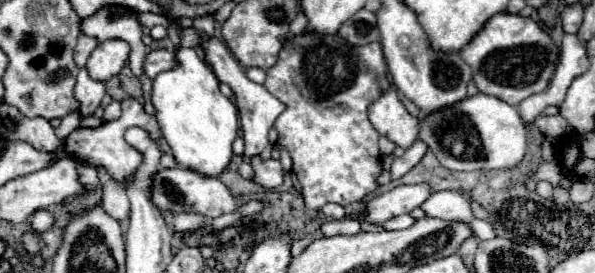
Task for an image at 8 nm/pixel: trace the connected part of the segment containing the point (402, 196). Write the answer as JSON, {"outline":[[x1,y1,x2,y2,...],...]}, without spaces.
{"outline":[[428,183,418,185,398,185,392,191,374,197,368,203,362,203,360,211,354,211,352,217,360,219,362,209,368,209,368,221,370,223,384,223,392,217,398,217,402,213,410,213,414,207,420,207,428,197,432,195,432,189]]}

